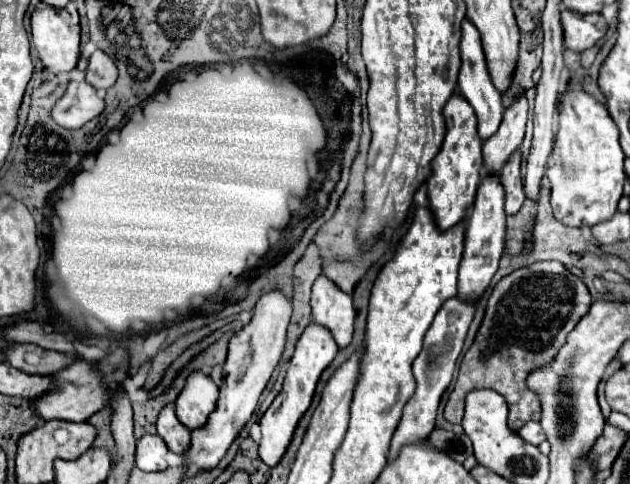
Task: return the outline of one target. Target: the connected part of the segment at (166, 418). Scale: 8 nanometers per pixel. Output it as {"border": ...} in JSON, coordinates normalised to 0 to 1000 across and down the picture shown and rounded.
{"border":[[[263,837],[251,862],[251,899],[260,907],[267,928],[279,940],[292,940],[302,924],[302,890],[283,870],[276,853],[276,837]]]}

